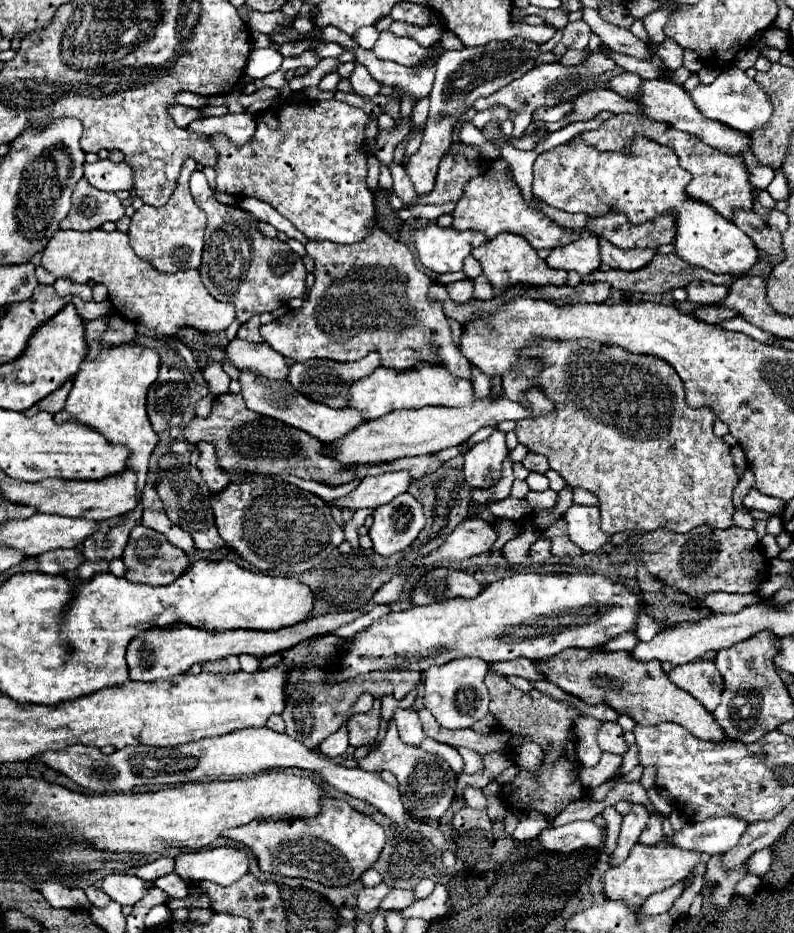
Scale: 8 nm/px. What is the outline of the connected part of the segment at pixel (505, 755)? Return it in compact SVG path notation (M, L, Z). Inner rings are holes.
M502 750L502 752L492 752L482 756L484 760L484 768L472 776L468 774L460 774L458 776L458 786L456 786L456 798L464 798L464 788L472 786L472 788L484 788L486 784L490 784L496 776L500 776L508 766L514 764L512 752Z

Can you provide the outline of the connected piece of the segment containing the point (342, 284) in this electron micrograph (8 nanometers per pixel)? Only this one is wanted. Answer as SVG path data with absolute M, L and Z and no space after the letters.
M376 224L368 238L356 244L336 244L328 240L314 242L310 240L306 246L308 256L314 260L314 286L298 310L290 310L282 318L260 326L260 336L268 342L276 352L290 358L292 362L306 362L310 358L326 358L336 362L356 362L364 358L368 352L380 354L380 366L392 370L410 370L418 362L430 362L444 366L452 376L464 378L468 382L474 380L470 362L462 356L458 346L452 340L448 318L444 316L440 304L428 302L428 288L432 284L430 276L416 268L412 252L398 240L390 238Z

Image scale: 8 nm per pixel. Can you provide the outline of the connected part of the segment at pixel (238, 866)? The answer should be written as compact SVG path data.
M212 848L196 852L180 852L174 872L186 882L214 882L230 886L248 872L248 856L238 848Z

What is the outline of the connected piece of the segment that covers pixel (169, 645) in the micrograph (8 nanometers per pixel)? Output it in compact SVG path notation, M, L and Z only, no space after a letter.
M396 576L384 588L380 588L380 592L376 592L376 600L372 600L372 604L368 604L368 608L364 608L360 612L346 612L346 614L310 618L310 620L304 620L304 622L300 622L300 624L296 624L292 628L280 628L280 630L272 630L272 632L256 632L256 630L204 632L204 630L198 630L198 628L188 628L186 624L176 624L172 630L144 632L144 636L132 640L132 644L128 646L128 652L126 652L126 662L128 662L128 672L130 672L128 676L130 676L130 680L136 680L136 682L156 682L156 680L164 680L164 678L170 678L170 676L176 676L176 674L184 674L196 662L222 660L224 656L250 654L250 656L262 660L262 658L266 658L270 654L276 654L280 650L292 648L292 646L300 644L306 638L328 634L328 632L336 630L338 626L342 626L346 622L352 622L360 614L366 614L376 604L386 604L386 602L398 600L408 586L410 584L408 584L406 576Z

